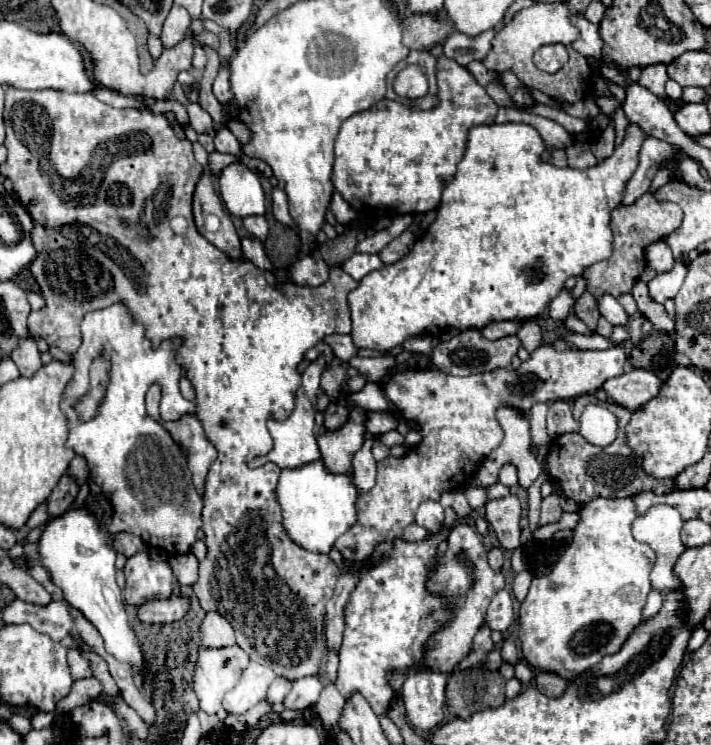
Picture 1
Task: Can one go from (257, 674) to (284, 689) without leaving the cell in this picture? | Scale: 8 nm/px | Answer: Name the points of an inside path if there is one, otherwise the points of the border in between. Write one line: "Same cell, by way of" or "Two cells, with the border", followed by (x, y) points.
Two cells, with the border (265, 700), (266, 693), (268, 692), (270, 685), (277, 678)

